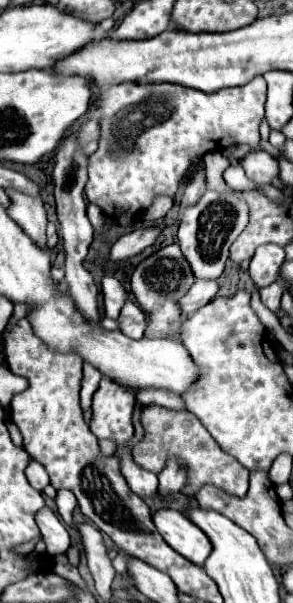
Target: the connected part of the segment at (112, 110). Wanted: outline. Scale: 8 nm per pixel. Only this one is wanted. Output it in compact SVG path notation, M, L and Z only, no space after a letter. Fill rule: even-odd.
M262 76L252 78L248 84L238 88L222 88L218 92L200 92L194 88L186 88L180 84L136 84L122 82L110 86L100 94L98 108L102 110L102 136L98 150L90 156L88 174L90 180L86 184L86 196L92 204L100 206L102 212L116 220L120 212L144 212L150 208L152 200L158 194L176 196L180 180L188 172L194 154L202 156L210 150L222 150L232 144L248 144L256 148L260 142L258 126L264 118L264 102L266 102L266 82Z

